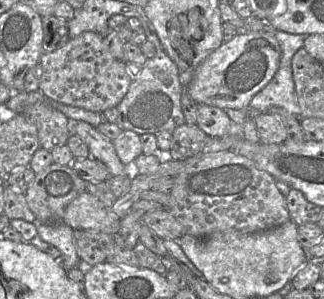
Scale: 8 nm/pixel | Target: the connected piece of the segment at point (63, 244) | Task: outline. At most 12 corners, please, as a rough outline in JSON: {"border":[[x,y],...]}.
{"border":[[64,222],[38,224],[38,236],[62,253],[68,271],[81,262],[74,230]]}

